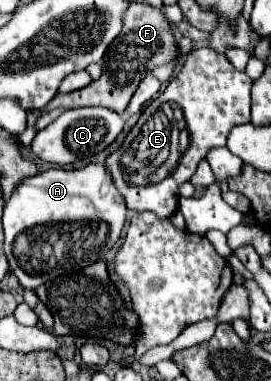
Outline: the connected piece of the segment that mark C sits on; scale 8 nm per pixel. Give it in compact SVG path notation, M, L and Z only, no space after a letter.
M76 108L66 110L60 118L56 118L50 126L40 130L30 146L32 154L52 162L52 164L72 164L76 160L90 158L98 152L102 152L124 128L124 116L108 110L108 108Z

